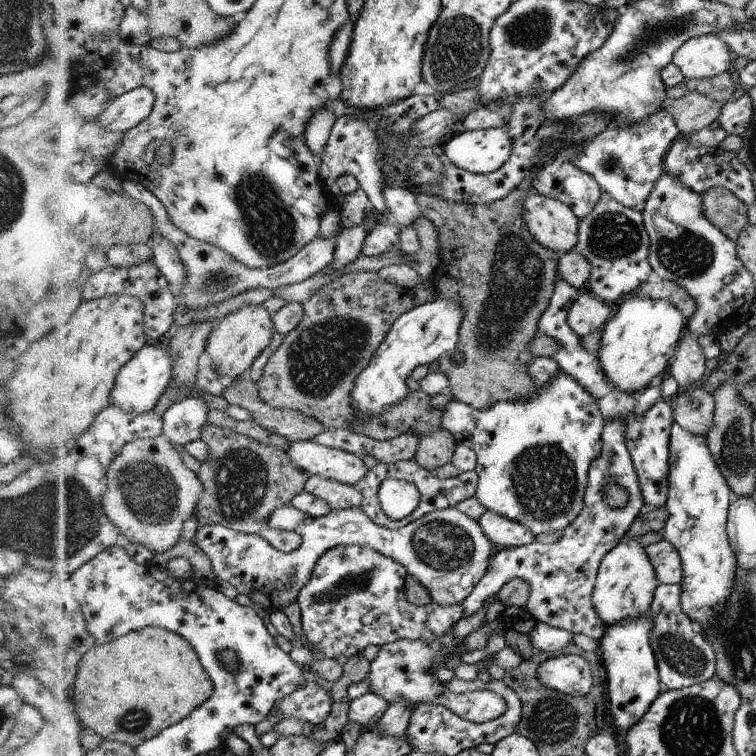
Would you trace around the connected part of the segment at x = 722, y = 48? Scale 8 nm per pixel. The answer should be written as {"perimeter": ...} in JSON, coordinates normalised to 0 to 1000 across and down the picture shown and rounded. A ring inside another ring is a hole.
{"perimeter":[[[951,48],[914,50],[892,71],[888,83],[898,87],[907,106],[950,102],[966,90],[966,66]]]}

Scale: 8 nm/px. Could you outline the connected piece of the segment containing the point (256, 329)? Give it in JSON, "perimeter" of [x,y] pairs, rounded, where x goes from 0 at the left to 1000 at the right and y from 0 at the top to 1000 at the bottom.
{"perimeter":[[[328,405],[287,429],[275,452],[274,467],[280,471],[283,484],[299,497],[298,503],[307,508],[331,496],[339,476],[360,455],[365,437],[364,422],[354,407]]]}

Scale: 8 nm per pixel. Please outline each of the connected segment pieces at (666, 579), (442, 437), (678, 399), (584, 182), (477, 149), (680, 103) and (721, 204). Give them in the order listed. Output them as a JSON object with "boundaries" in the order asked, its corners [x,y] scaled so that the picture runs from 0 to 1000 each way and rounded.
{"boundaries":[[[[876,713],[852,728],[856,728],[857,738],[866,750],[872,772],[899,774],[903,769],[903,739],[885,714]]],[[[582,567],[571,574],[556,575],[553,581],[549,610],[556,619],[563,619],[566,624],[597,611],[604,583],[590,567]]],[[[926,509],[899,516],[888,530],[890,552],[913,574],[934,577],[942,566],[946,529]]],[[[745,208],[734,209],[712,224],[702,246],[712,257],[750,269],[767,291],[786,278],[795,261],[795,249],[783,231]]],[[[667,168],[603,175],[586,189],[590,212],[624,230],[648,230],[676,208],[680,189]]],[[[918,120],[880,139],[884,151],[897,163],[902,180],[938,168],[952,153],[952,143],[954,136]]],[[[958,246],[939,249],[929,259],[934,287],[963,315],[976,315],[989,296],[988,271]]]]}

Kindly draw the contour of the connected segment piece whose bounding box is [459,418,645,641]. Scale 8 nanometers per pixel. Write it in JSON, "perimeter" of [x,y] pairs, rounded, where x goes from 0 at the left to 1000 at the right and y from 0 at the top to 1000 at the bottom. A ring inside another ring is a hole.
{"perimeter":[[[812,553],[799,560],[796,567],[795,582],[798,585],[798,595],[791,606],[783,610],[783,619],[780,620],[780,635],[776,636],[775,656],[772,659],[772,668],[770,677],[746,700],[746,708],[741,714],[733,720],[718,720],[706,716],[705,718],[690,721],[683,725],[663,725],[651,742],[649,751],[640,759],[638,767],[628,779],[619,786],[619,791],[614,792],[607,800],[614,803],[614,817],[622,816],[624,812],[632,810],[638,802],[642,802],[646,795],[646,788],[657,786],[661,778],[668,775],[673,767],[679,765],[690,765],[702,778],[702,784],[698,794],[698,808],[708,819],[725,828],[731,828],[739,832],[755,833],[759,836],[770,836],[775,841],[780,841],[787,848],[792,848],[800,835],[799,823],[791,817],[786,802],[783,802],[783,780],[790,762],[791,753],[796,743],[796,738],[817,722],[817,717],[833,701],[836,690],[843,683],[853,675],[852,661],[849,660],[849,648],[844,640],[844,630],[833,598],[828,595],[828,585],[825,585],[825,556],[823,553]],[[807,640],[817,642],[823,648],[829,648],[833,657],[828,669],[823,672],[812,672],[804,668],[799,656],[802,653],[799,644]]]}

